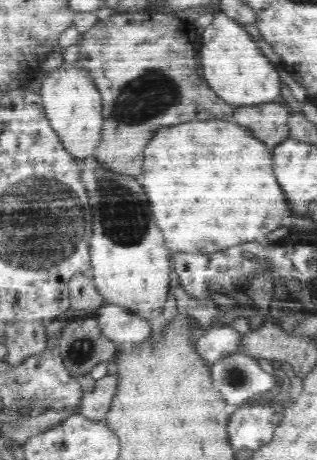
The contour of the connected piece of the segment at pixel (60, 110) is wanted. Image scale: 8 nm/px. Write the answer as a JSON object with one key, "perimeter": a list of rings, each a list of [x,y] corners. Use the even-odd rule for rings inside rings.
{"perimeter":[[[63,63],[49,76],[43,77],[40,95],[50,125],[67,152],[76,158],[93,157],[101,142],[103,107],[102,96],[89,73],[79,69],[76,63]]]}

